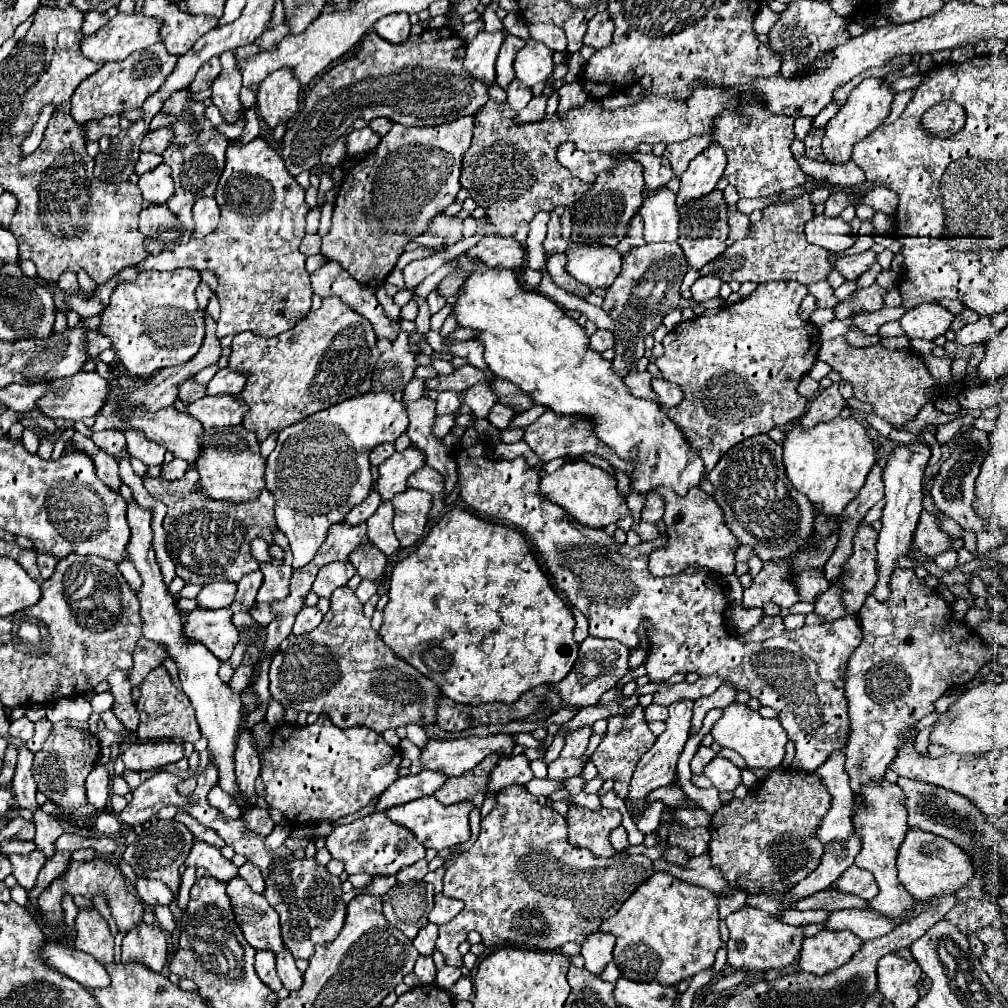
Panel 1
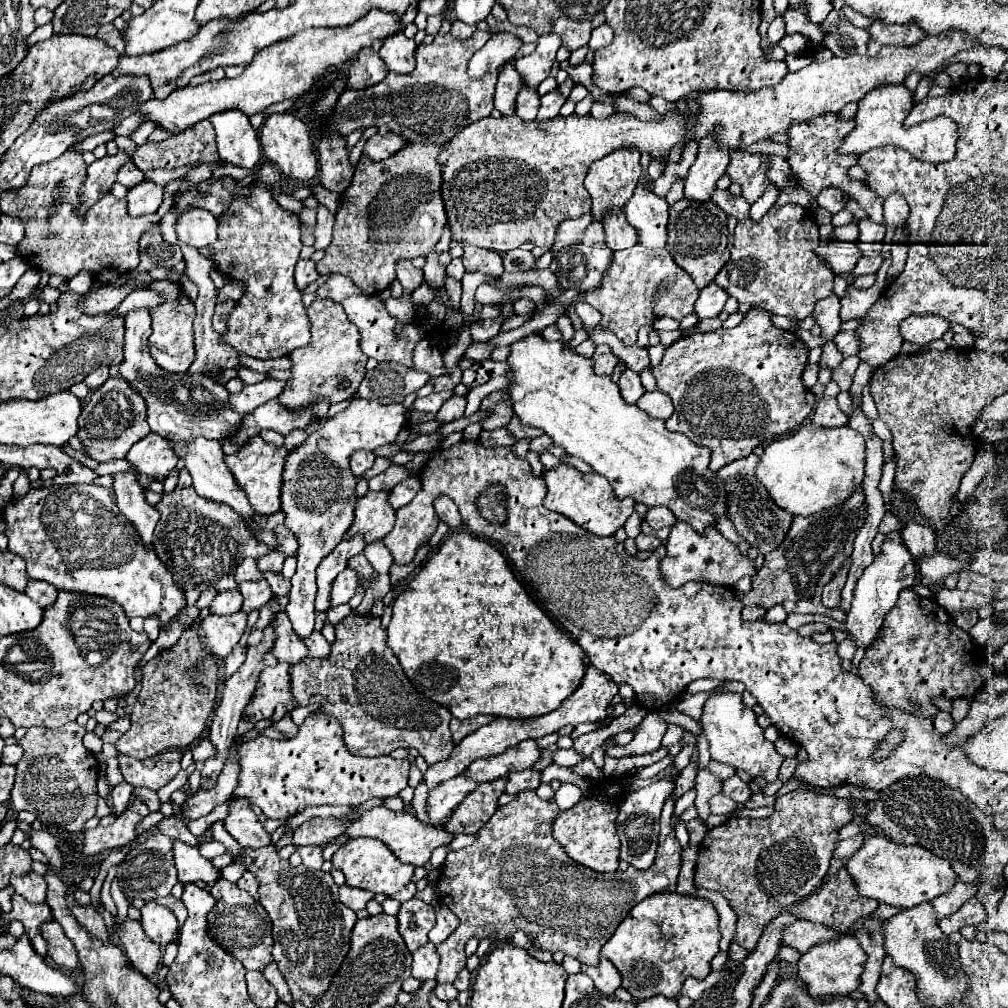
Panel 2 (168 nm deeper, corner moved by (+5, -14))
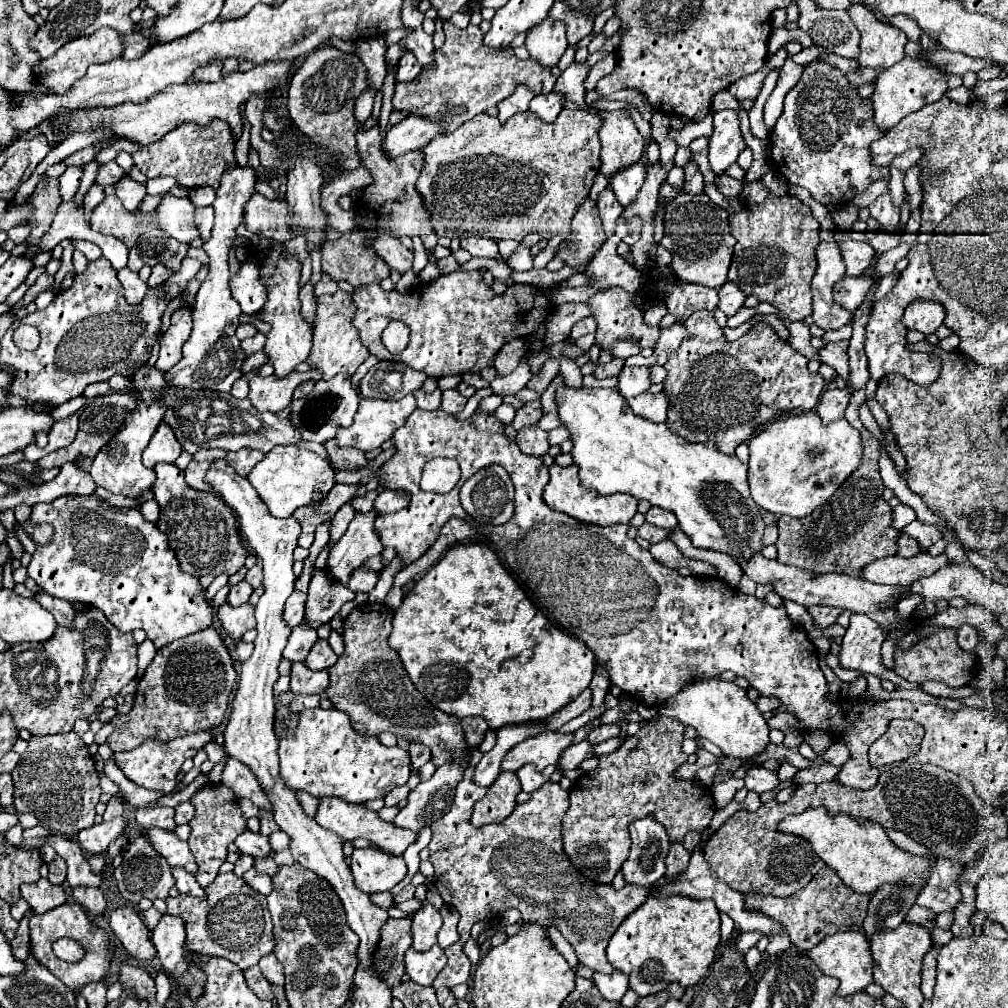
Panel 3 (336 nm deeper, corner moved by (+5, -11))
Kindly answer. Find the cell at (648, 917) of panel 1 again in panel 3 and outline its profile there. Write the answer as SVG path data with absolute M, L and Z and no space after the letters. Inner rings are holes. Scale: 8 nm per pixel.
M681 895L667 899L647 897L611 937L607 959L629 977L629 987L639 997L665 991L673 981L681 987L693 987L709 973L715 961L715 949L721 941L719 925L719 911L711 901L693 901Z

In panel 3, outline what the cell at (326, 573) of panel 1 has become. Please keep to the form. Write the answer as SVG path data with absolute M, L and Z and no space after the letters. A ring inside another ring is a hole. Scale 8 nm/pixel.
M359 567L357 571L353 571L347 587L349 587L351 591L367 591L367 593L369 593L369 591L373 591L373 587L377 585L377 581L379 581L379 573L371 571L371 569Z

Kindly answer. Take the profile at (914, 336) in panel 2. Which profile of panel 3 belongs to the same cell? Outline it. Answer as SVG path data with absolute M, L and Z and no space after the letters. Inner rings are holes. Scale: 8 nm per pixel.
M917 299L915 303L909 303L903 315L903 323L907 329L917 329L921 333L935 333L939 325L943 325L945 309L937 301L929 299Z

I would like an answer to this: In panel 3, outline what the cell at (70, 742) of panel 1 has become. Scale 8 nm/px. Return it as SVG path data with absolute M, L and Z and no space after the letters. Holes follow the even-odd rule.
M75 731L67 735L31 737L27 751L21 755L15 771L11 771L11 777L15 785L15 809L19 813L33 813L45 829L73 835L95 823L99 777L87 745Z

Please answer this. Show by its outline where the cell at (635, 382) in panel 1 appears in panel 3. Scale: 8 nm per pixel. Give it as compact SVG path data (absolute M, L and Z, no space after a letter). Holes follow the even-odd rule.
M623 367L617 381L617 391L629 399L639 393L645 393L651 387L651 369L649 367Z

